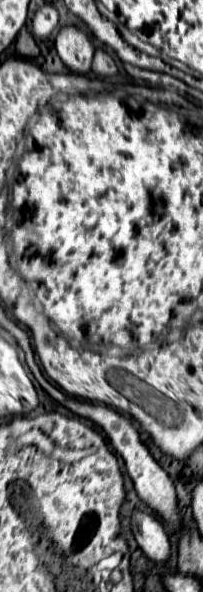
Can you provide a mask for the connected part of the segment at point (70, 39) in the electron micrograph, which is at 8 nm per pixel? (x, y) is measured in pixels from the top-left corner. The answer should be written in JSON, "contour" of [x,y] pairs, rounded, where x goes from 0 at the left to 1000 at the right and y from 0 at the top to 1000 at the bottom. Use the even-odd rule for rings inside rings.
{"contour":[[[325,42],[276,59],[276,86],[365,123],[433,123],[463,96],[463,76],[433,56],[365,42]]]}

